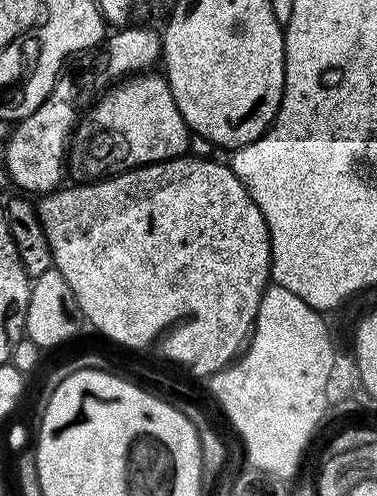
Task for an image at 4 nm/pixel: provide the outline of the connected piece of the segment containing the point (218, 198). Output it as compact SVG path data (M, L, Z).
M193 155L178 156L175 160L164 160L158 164L144 164L142 168L132 168L129 172L120 171L100 180L80 182L74 188L62 186L55 192L44 193L38 199L41 201L36 201L35 207L37 223L40 224L45 243L49 246L52 267L57 268L59 274L63 274L63 278L71 286L71 292L77 293L81 306L100 328L109 336L133 345L151 344L159 340L161 328L171 330L169 338L165 340L166 355L185 360L196 372L209 372L209 369L221 365L233 352L233 348L237 348L237 339L244 335L245 328L249 328L249 320L257 315L259 302L271 283L271 238L259 206L251 198L243 182L239 182L232 167L228 163L220 164L217 160L200 160Z

